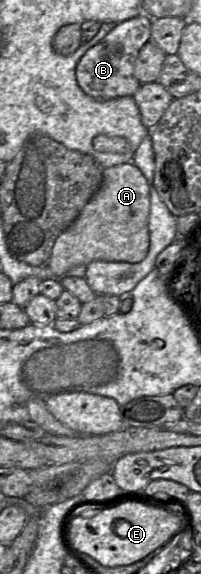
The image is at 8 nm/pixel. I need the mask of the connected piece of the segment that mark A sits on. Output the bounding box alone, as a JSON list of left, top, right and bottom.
[48,162,150,277]

